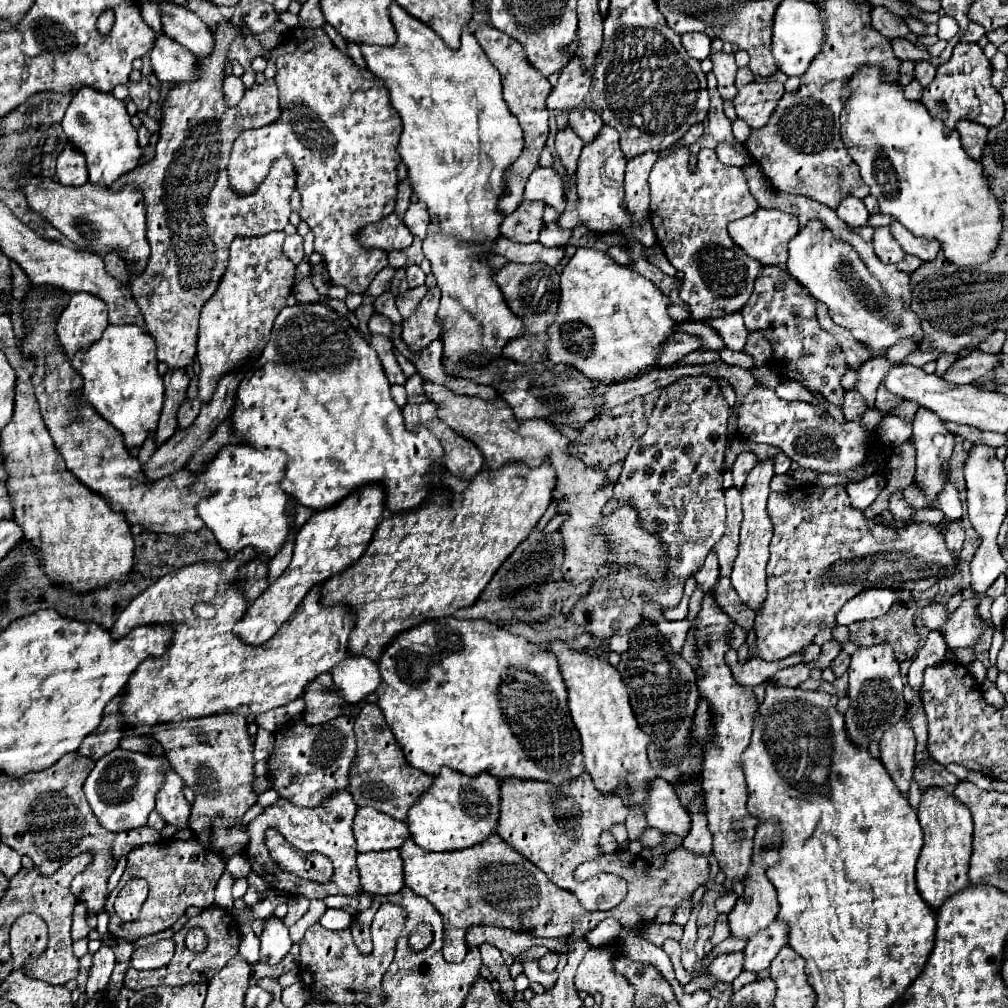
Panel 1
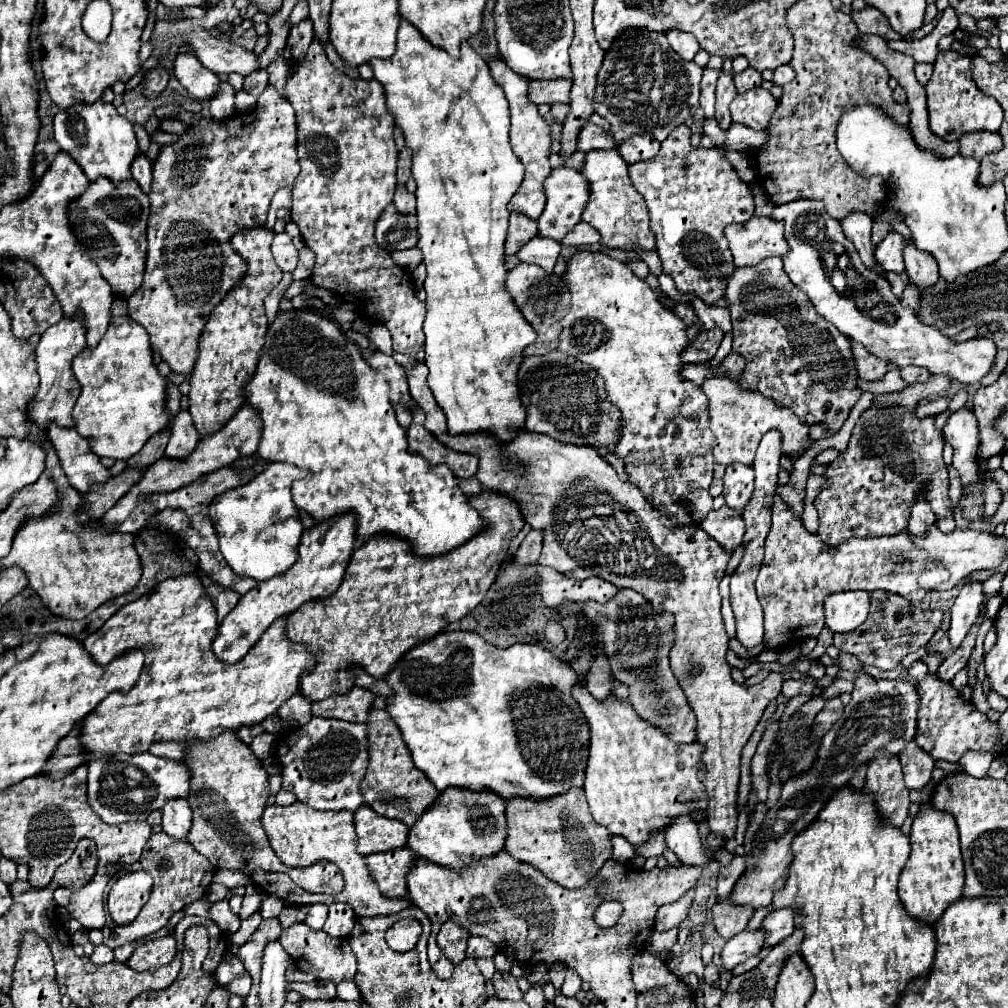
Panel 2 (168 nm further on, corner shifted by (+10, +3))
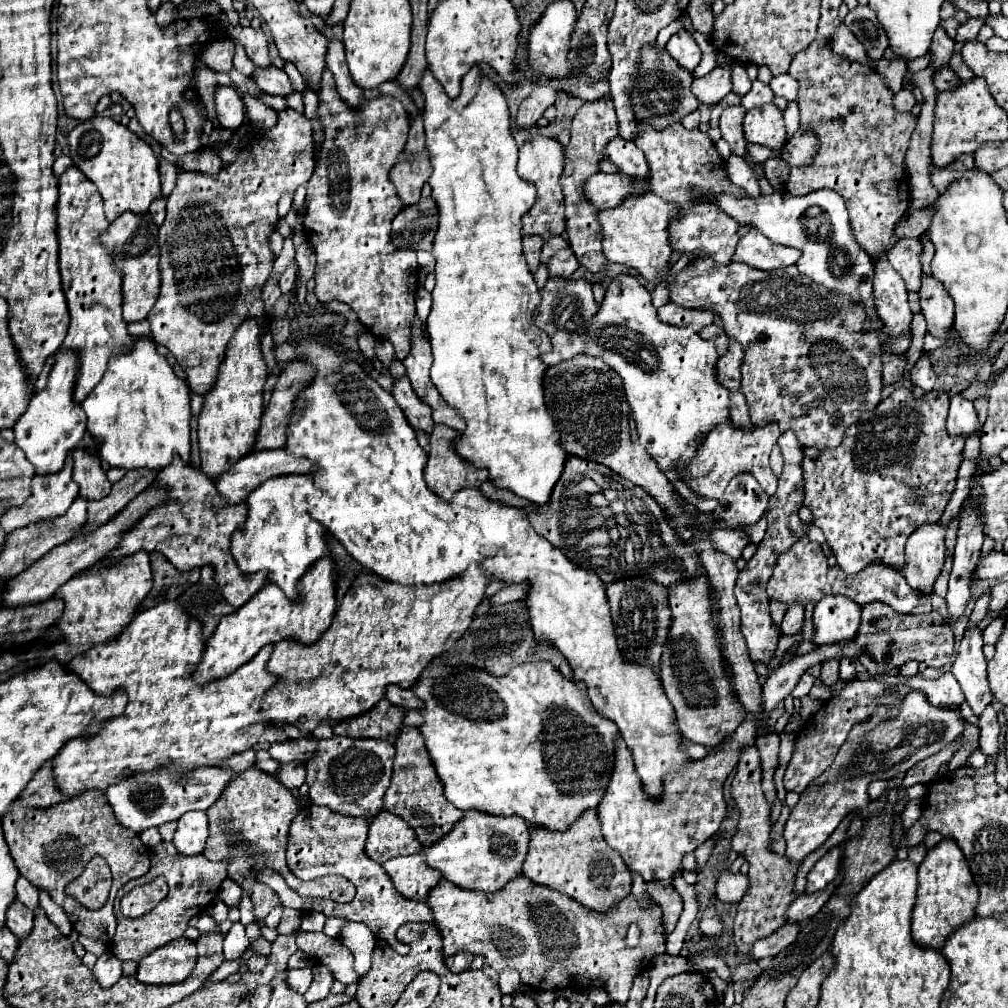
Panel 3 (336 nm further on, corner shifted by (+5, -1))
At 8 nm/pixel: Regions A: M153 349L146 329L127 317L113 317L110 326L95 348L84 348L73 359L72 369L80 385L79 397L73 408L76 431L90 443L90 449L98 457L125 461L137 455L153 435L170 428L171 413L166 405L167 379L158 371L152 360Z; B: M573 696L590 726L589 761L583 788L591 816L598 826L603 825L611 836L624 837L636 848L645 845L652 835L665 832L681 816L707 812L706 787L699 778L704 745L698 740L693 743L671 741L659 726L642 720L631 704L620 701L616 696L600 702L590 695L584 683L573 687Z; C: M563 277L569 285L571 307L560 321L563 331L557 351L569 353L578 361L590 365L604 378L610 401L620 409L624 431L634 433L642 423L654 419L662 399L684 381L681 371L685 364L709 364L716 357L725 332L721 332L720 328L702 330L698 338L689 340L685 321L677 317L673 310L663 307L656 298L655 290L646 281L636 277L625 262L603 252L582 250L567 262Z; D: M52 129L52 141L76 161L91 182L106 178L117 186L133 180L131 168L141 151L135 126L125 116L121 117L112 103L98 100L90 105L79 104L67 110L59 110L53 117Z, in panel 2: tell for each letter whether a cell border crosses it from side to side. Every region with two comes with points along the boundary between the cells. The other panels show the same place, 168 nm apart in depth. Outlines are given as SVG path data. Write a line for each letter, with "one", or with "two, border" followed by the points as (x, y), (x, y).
A: one
B: one
C: two, border (691, 340), (690, 344), (680, 355), (685, 363)
D: one

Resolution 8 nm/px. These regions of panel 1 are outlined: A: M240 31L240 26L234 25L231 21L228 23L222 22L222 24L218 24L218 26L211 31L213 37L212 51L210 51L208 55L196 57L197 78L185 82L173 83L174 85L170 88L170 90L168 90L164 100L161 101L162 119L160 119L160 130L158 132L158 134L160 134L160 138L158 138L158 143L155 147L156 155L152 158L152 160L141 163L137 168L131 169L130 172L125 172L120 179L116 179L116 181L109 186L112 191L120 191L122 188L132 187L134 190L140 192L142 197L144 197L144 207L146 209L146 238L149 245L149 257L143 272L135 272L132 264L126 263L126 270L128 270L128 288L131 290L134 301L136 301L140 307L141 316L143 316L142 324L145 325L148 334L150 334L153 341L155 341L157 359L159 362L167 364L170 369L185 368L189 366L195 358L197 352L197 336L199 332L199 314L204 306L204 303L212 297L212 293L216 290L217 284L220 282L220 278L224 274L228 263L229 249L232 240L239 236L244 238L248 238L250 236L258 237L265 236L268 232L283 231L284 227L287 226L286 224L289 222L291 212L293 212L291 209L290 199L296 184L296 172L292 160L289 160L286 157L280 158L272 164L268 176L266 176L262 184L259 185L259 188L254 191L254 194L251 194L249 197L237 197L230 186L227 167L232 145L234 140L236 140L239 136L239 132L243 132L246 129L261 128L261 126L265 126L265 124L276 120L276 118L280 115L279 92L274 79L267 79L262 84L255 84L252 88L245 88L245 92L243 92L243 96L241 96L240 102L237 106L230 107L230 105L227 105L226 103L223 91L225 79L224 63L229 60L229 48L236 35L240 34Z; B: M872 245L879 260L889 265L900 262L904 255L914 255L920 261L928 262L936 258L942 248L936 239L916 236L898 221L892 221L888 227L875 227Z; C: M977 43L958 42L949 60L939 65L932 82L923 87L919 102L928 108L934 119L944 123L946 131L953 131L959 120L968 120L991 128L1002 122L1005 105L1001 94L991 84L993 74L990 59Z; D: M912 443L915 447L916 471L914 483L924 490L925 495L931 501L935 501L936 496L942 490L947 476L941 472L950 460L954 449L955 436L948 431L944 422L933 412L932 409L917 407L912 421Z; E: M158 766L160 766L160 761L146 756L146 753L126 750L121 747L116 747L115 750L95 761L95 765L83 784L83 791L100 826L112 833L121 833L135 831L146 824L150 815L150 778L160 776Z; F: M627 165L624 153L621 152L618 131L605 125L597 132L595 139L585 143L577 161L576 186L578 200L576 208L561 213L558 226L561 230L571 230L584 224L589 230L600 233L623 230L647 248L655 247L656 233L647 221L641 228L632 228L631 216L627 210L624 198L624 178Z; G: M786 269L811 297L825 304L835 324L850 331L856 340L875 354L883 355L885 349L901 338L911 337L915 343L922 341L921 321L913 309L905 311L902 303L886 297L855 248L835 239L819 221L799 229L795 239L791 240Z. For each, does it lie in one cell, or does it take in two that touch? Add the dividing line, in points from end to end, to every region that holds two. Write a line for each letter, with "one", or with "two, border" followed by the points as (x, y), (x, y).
A: one
B: two, border (888, 227), (888, 231), (906, 254)
C: one
D: one
E: one
F: one
G: one

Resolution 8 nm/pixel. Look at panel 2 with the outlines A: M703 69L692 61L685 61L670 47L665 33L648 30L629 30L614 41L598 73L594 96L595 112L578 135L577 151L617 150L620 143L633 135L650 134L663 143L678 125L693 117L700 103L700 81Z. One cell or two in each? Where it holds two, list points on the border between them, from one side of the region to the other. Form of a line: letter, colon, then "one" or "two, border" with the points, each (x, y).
A: two, border (594, 112), (600, 114), (609, 123), (609, 129), (618, 144)

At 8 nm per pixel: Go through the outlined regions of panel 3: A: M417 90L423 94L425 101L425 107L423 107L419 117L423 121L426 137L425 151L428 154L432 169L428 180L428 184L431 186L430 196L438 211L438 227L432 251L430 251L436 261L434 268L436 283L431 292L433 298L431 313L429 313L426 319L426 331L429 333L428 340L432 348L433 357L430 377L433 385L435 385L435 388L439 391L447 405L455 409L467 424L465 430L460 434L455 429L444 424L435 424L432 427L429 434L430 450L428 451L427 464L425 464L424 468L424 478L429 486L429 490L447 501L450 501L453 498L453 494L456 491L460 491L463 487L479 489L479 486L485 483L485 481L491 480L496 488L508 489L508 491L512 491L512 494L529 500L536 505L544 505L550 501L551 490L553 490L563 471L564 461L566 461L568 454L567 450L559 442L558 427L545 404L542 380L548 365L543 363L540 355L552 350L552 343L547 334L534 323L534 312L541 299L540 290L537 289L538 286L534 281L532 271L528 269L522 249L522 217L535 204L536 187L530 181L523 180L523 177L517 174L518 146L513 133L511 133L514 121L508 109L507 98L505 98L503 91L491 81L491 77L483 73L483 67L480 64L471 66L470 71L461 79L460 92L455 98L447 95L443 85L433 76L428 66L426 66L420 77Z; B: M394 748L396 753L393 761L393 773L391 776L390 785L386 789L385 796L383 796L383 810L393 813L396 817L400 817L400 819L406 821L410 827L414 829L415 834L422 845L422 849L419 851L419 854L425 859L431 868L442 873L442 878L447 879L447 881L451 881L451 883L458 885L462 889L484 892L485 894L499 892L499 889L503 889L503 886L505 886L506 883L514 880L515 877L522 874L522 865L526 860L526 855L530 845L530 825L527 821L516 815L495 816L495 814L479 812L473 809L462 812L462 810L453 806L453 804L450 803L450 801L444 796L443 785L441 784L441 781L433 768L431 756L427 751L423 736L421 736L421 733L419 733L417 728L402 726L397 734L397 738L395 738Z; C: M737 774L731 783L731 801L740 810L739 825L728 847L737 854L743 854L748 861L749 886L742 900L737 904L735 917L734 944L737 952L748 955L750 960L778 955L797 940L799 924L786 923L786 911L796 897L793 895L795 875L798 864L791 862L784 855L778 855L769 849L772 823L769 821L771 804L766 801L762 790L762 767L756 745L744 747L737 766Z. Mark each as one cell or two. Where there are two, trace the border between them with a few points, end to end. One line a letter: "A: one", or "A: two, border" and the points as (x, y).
A: two, border (459, 434), (453, 442), (454, 450), (459, 456), (475, 467), (484, 468), (489, 479)
B: two, border (462, 812), (462, 816), (446, 833), (437, 840), (422, 846)
C: two, border (786, 923), (783, 923), (768, 935), (759, 937), (750, 947), (748, 954)

